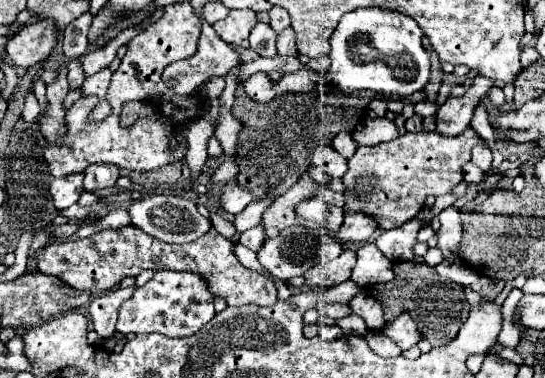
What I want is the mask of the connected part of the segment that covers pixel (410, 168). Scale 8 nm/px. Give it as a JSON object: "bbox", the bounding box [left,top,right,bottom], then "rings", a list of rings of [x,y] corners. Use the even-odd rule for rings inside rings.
{"bbox":[343,127,485,229],"rings":[[[467,127],[461,135],[443,135],[435,131],[405,133],[389,143],[375,147],[359,147],[347,161],[349,169],[343,177],[345,213],[367,213],[375,217],[379,229],[401,227],[413,219],[429,195],[445,195],[463,181],[463,165],[471,159],[471,149],[485,141]]]}

